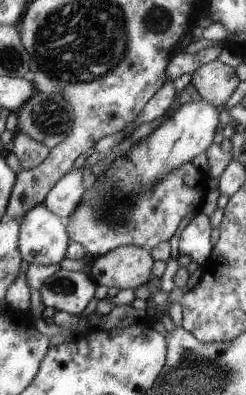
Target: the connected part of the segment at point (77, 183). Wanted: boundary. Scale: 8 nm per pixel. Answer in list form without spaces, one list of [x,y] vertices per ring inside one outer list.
[[[74,166],[51,187],[42,202],[47,211],[63,221],[73,212],[85,189],[87,182],[81,180],[81,172],[79,167]]]

